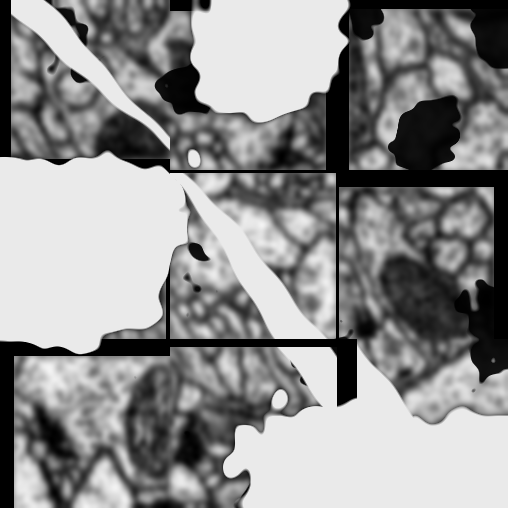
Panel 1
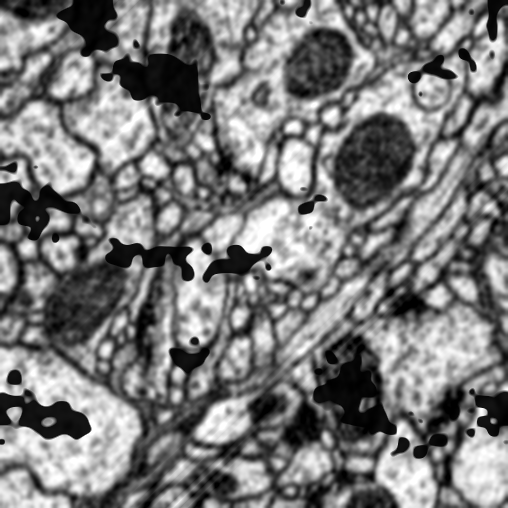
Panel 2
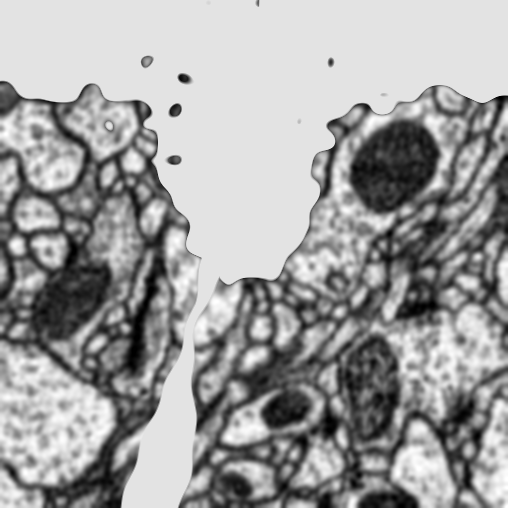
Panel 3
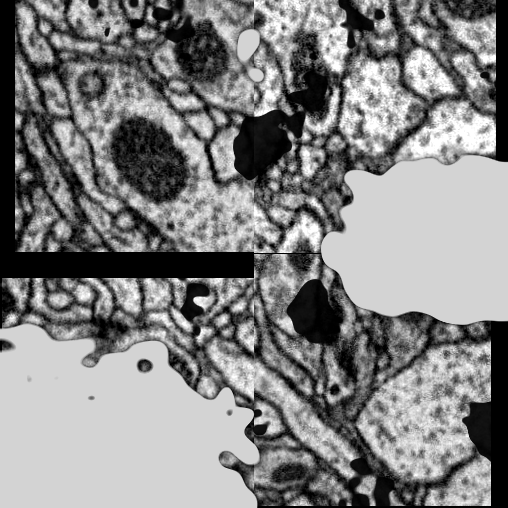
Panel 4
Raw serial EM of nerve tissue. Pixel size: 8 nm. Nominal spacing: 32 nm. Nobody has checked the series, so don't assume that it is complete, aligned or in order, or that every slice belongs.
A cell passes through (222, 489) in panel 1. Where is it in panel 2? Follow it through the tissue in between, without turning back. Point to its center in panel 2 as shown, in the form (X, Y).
(235, 478)

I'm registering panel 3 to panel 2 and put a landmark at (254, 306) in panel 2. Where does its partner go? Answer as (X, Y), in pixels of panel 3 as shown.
(279, 312)

